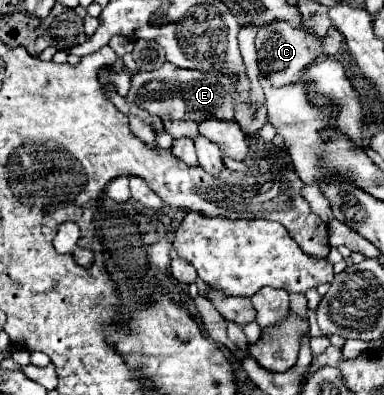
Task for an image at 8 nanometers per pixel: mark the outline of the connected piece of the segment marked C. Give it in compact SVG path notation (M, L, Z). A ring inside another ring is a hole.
M275 20L273 24L267 24L263 28L259 28L257 32L257 60L259 66L263 70L263 74L269 78L269 82L273 82L275 86L285 86L293 80L299 80L303 70L313 64L313 60L317 56L333 56L337 54L337 50L341 48L341 40L343 36L335 30L329 28L329 32L325 36L317 36L315 32L307 30L307 28L293 28L289 22L283 20Z

